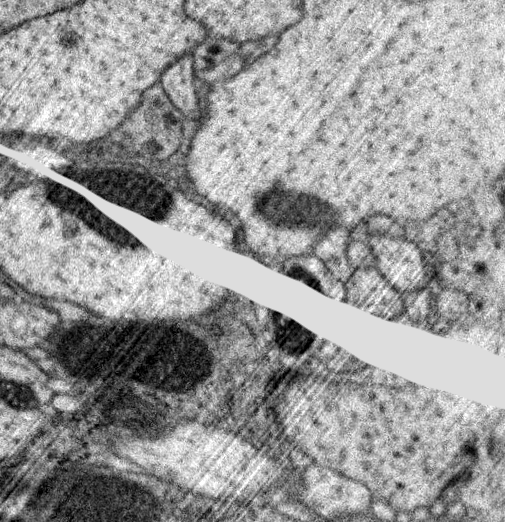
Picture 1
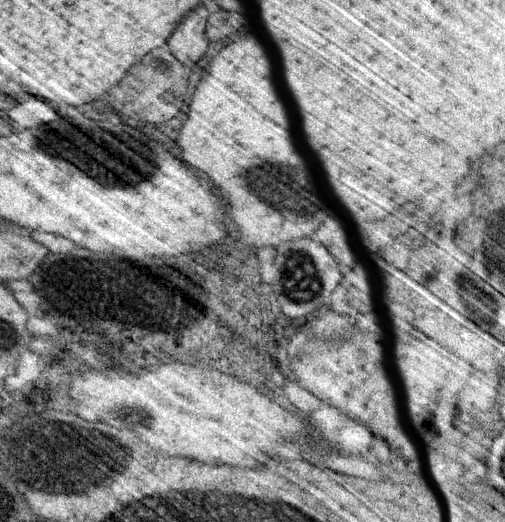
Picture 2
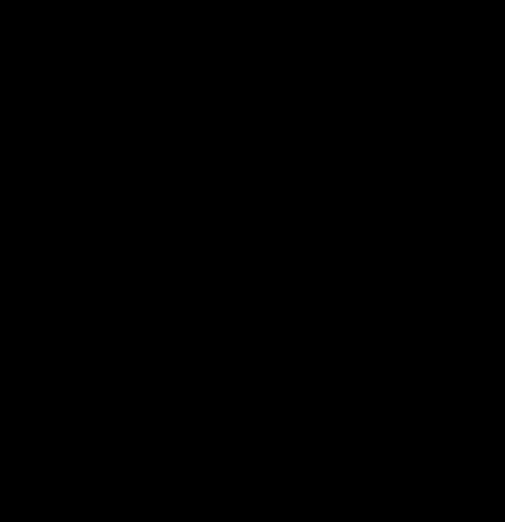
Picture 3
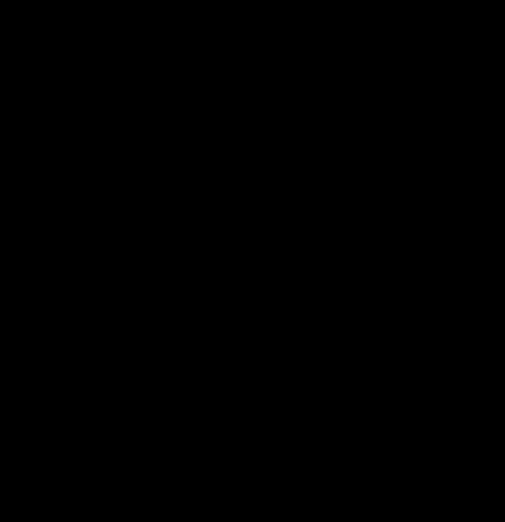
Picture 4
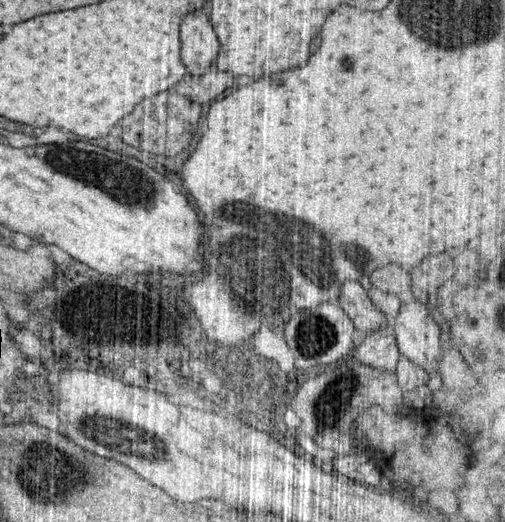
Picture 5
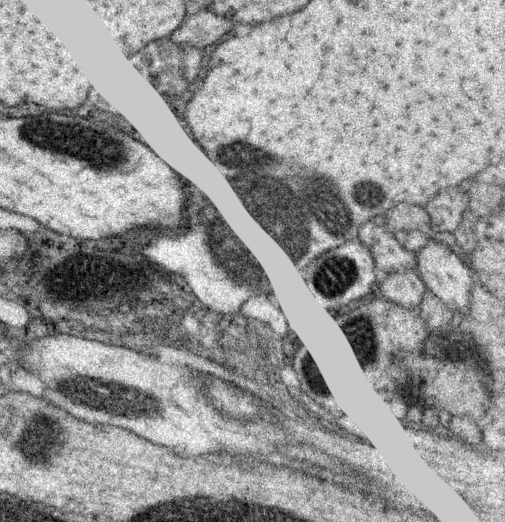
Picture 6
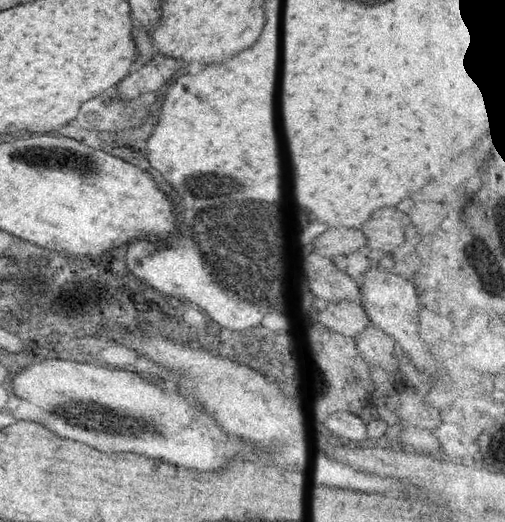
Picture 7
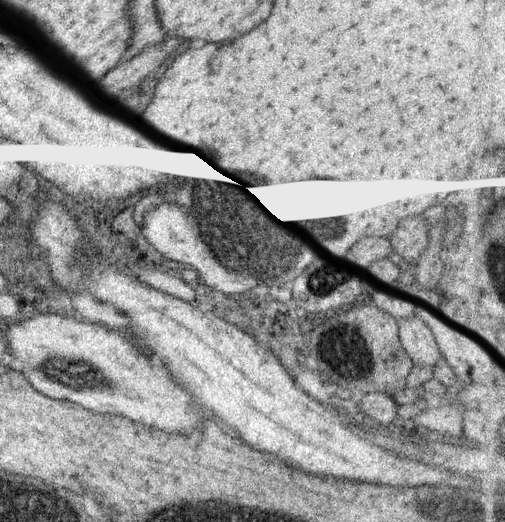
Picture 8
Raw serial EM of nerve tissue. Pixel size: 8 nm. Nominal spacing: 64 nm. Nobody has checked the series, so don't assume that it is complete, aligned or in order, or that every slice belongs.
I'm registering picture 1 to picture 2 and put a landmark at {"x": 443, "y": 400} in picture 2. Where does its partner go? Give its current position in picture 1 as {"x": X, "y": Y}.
{"x": 481, "y": 431}

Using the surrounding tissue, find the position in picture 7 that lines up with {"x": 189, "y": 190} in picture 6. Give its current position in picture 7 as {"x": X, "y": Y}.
{"x": 186, "y": 208}

